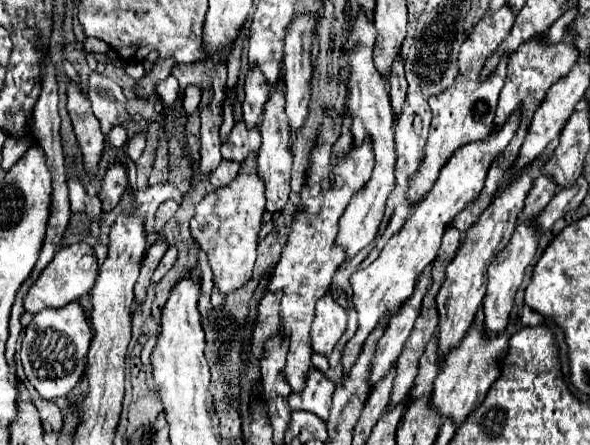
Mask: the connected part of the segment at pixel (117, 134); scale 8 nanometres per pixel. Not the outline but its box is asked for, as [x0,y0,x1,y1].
[109,125,129,147]

